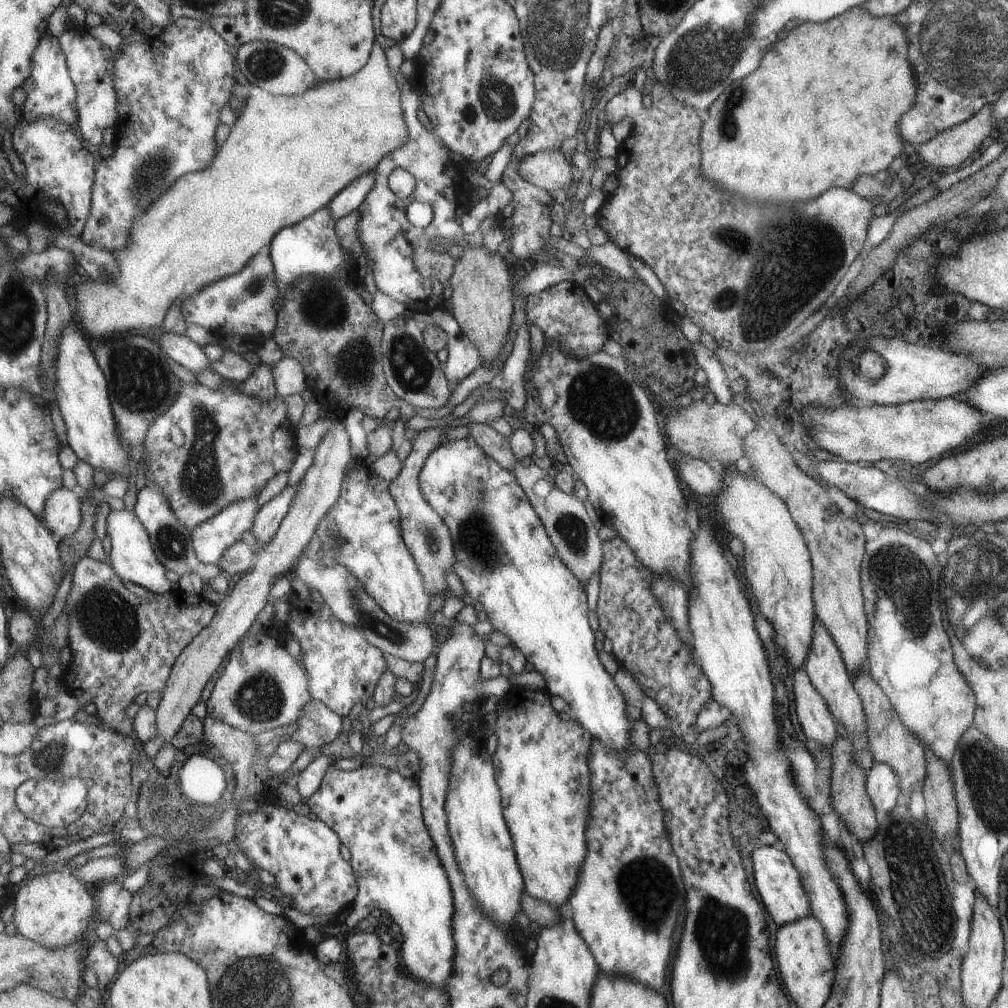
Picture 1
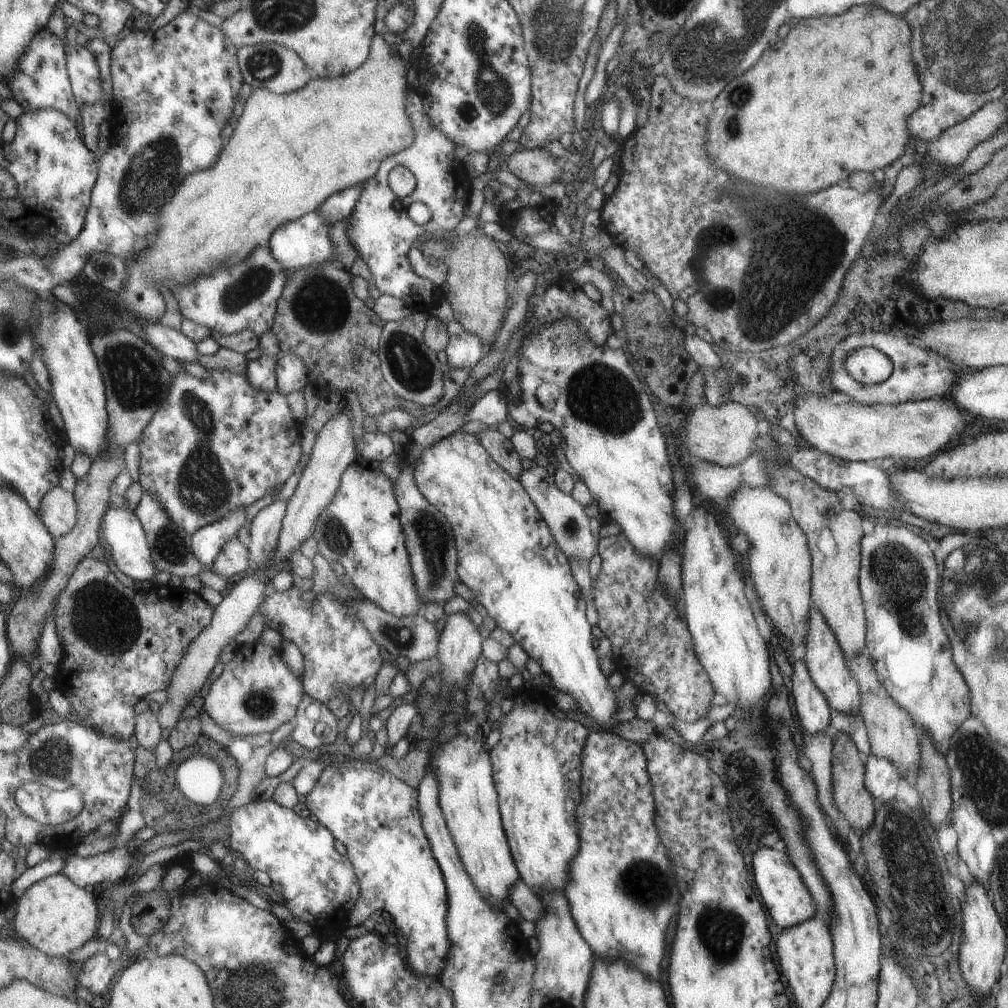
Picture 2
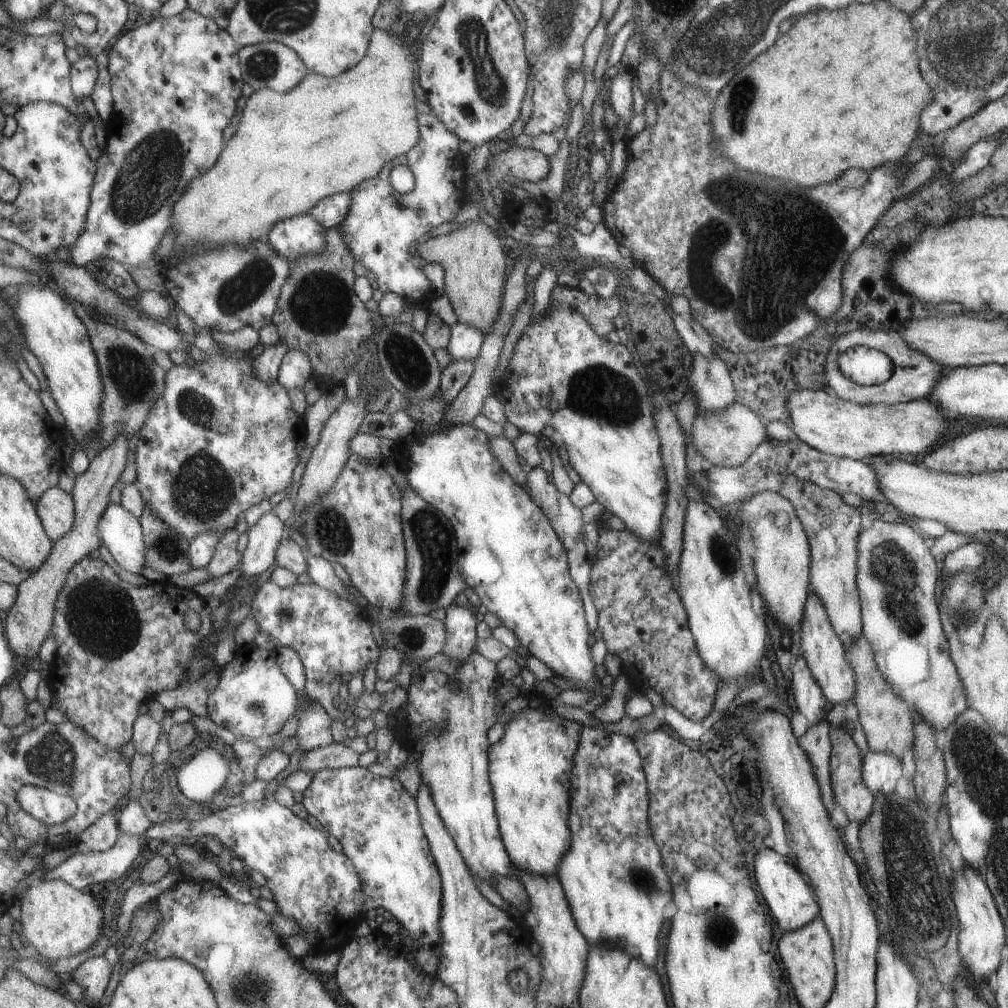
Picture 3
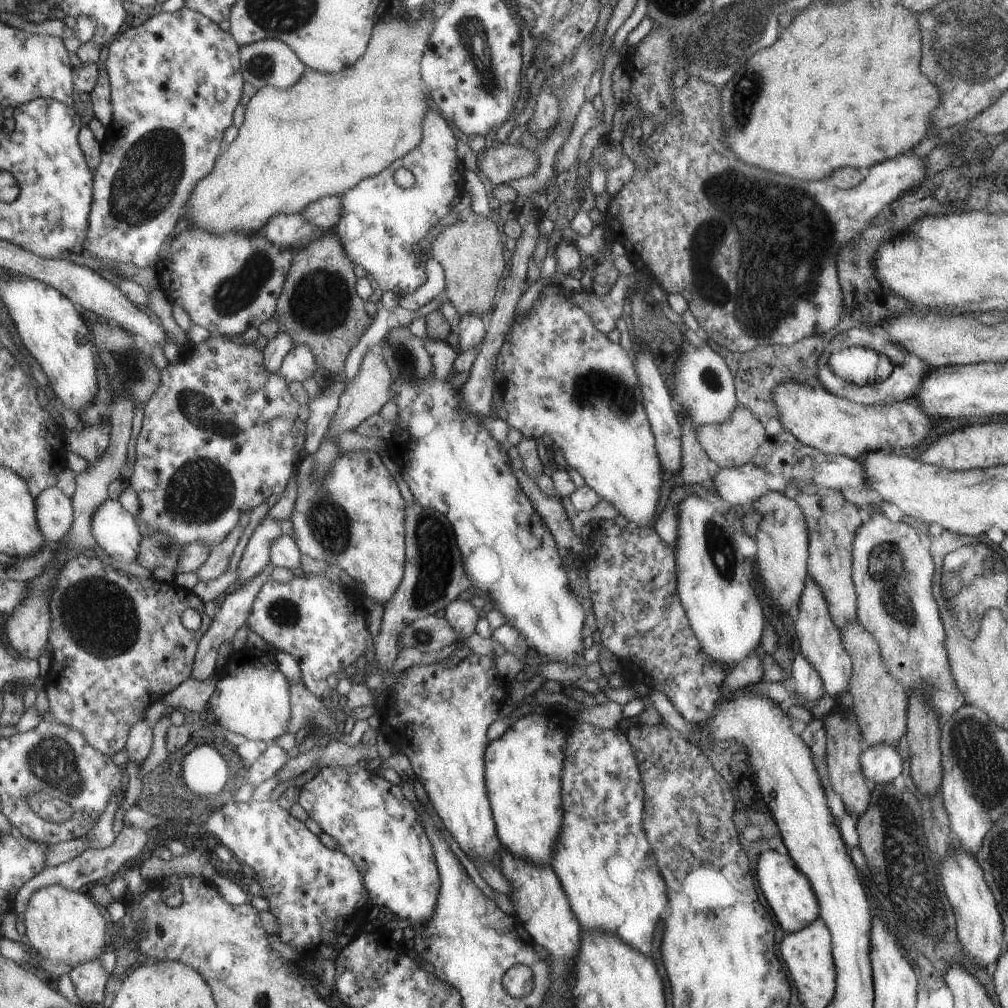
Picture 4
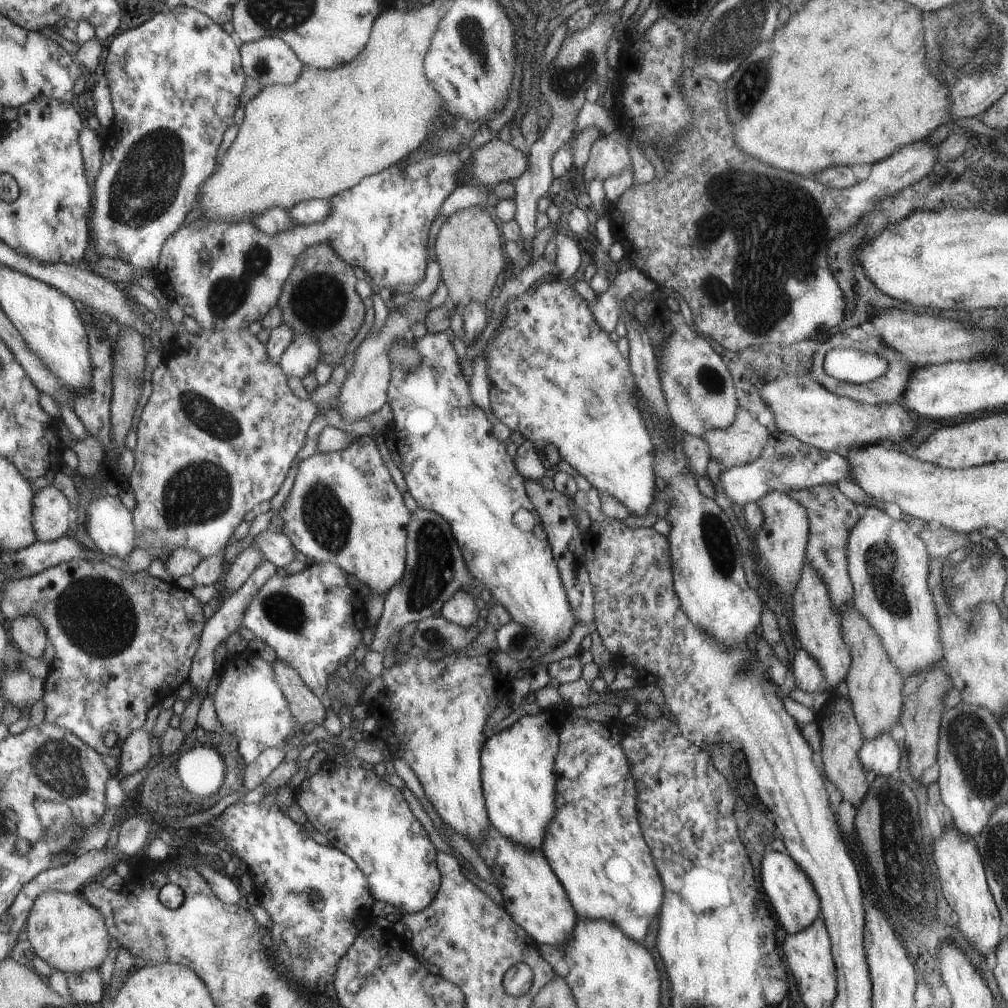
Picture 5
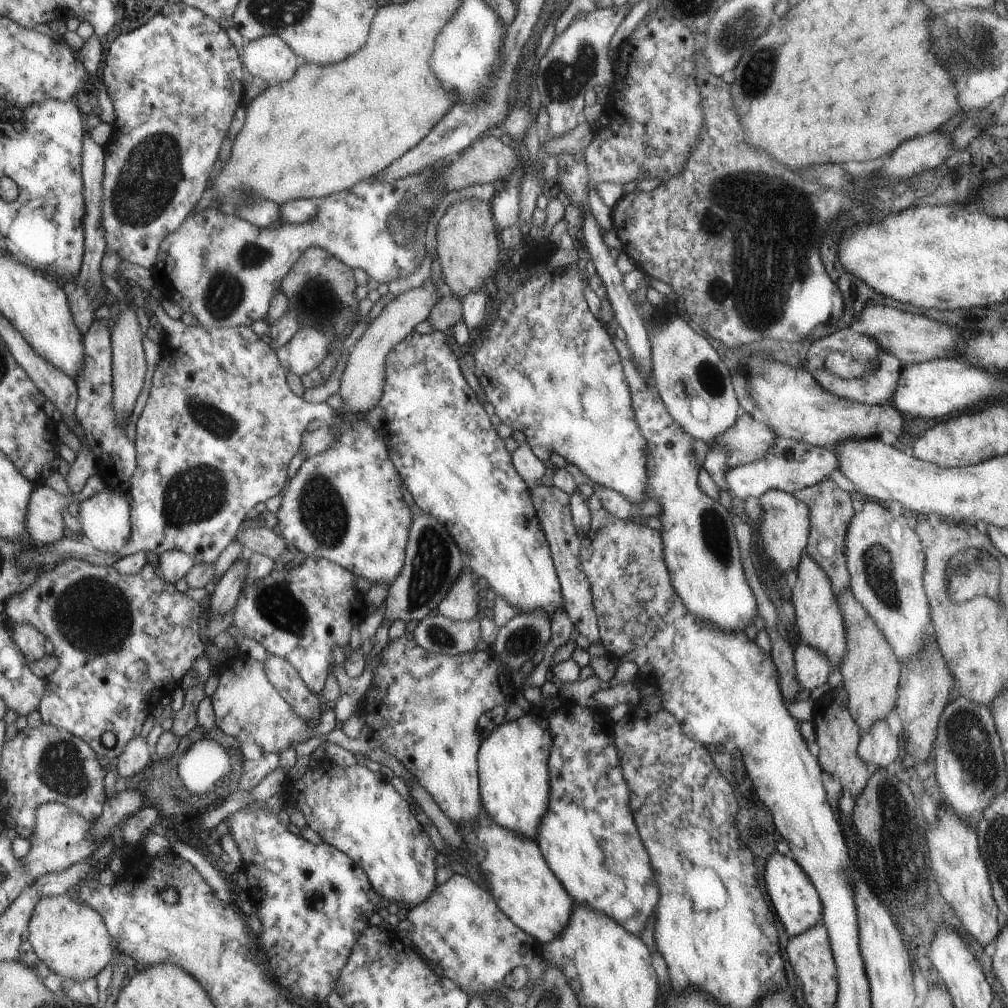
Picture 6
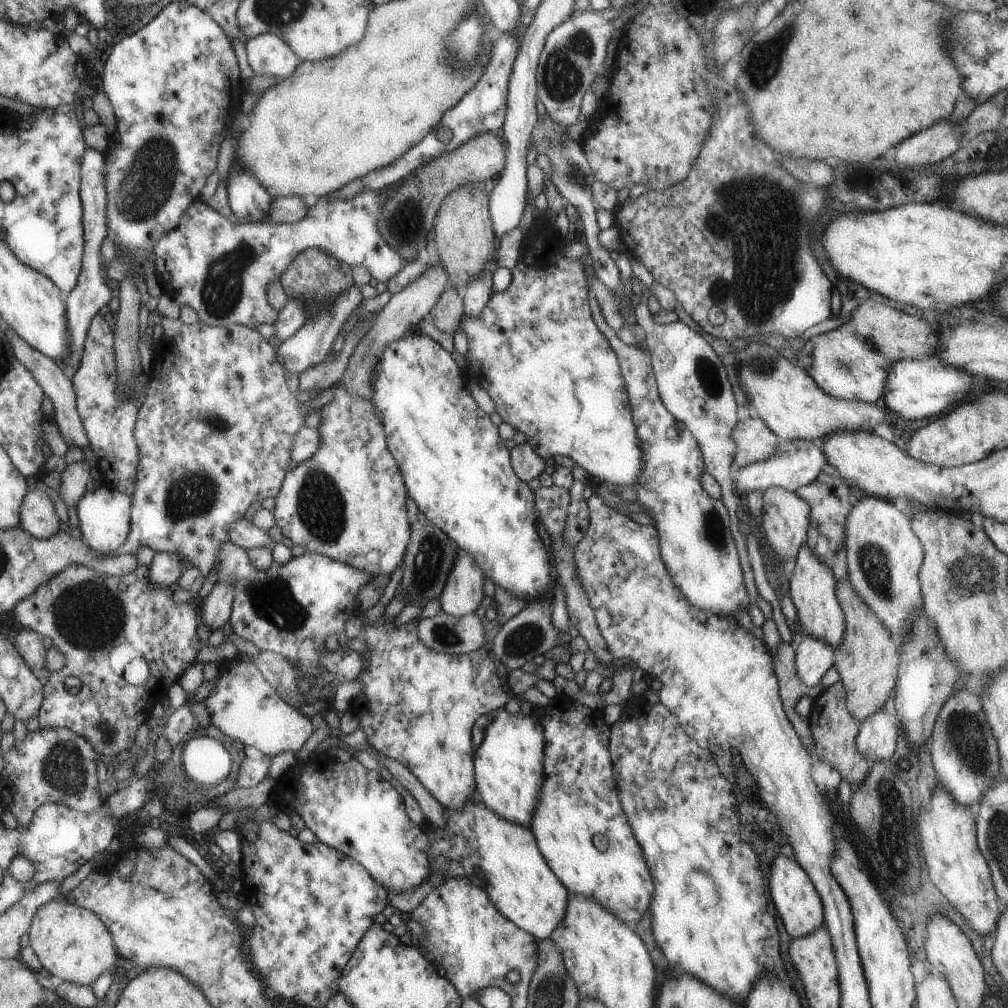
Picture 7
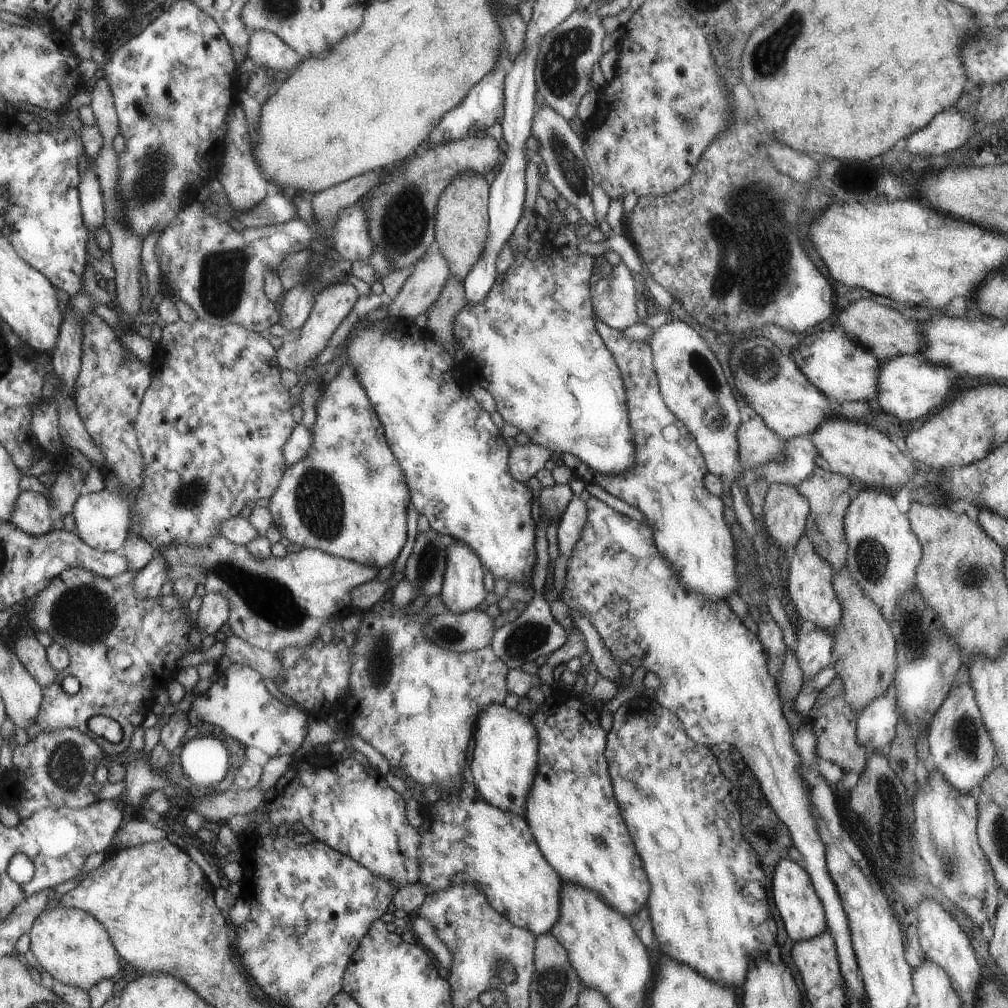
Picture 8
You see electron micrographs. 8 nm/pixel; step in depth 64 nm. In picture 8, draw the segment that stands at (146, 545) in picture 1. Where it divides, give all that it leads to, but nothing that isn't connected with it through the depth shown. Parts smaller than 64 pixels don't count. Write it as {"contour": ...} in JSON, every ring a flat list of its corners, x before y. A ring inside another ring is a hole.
{"contour":[[103,488,98,492,85,492,75,503,73,516,75,532,94,549,103,552,120,552,123,541,130,530,131,496,113,494]]}

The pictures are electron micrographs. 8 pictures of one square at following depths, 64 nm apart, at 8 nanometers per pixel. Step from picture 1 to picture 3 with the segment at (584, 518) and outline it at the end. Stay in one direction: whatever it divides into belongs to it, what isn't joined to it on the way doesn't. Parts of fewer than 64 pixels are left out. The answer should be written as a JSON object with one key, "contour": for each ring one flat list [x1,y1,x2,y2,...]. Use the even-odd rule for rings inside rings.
{"contour":[[539,466,531,468,526,474,525,487,527,494,531,500,537,505,537,508,545,514,552,532,555,532,557,538,561,538,561,542,567,542,567,548,573,546,573,543,580,539,583,542,583,521,581,518,580,508,575,504,571,504,569,496,560,494,552,484,552,474,548,474]]}

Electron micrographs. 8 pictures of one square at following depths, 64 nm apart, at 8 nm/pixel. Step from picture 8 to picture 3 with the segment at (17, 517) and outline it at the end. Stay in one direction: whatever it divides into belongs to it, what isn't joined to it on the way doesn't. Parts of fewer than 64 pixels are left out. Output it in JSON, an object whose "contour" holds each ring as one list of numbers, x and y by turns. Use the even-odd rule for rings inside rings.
{"contour":[[53,487,39,500,36,508,54,544,73,529,76,522,73,493]]}

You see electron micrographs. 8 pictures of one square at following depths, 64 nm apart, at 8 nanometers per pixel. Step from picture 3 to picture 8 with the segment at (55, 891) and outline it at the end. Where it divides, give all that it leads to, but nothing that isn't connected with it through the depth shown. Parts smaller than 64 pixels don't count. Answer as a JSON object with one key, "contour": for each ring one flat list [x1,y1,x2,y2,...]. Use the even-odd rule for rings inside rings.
{"contour":[[52,903,35,920,33,929,29,933,30,951,35,955,43,967,59,983,79,986,89,991,97,982,121,974,123,961,113,943,107,928,89,912,85,910,66,908]]}

